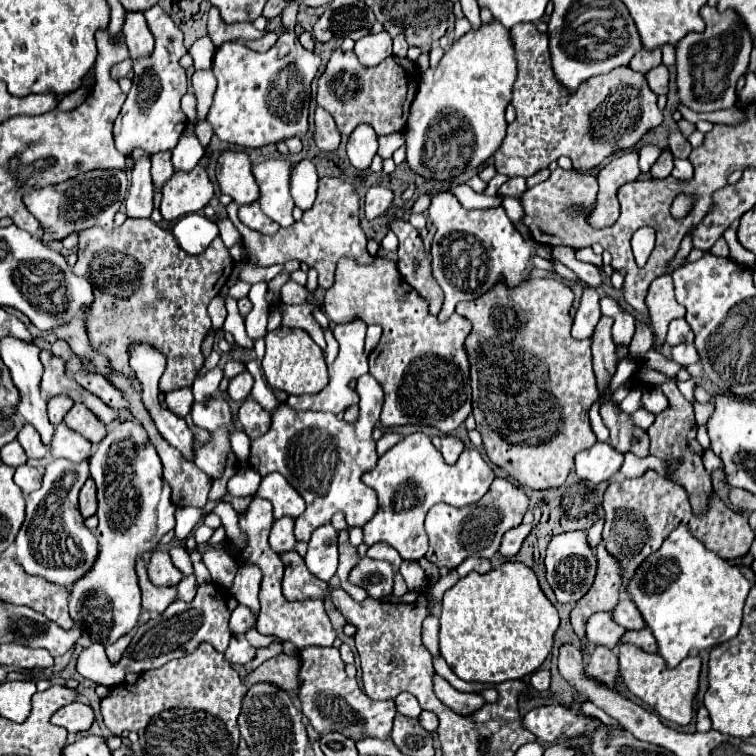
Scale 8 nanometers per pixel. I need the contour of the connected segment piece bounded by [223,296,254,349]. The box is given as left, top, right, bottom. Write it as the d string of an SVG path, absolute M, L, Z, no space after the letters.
M227 296L226 309L228 315L223 325L223 331L231 333L238 346L244 349L252 349L254 342L246 333L244 318L239 314L237 300Z

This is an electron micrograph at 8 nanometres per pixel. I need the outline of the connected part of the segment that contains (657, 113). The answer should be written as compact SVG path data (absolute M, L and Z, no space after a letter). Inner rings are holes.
M520 23L510 29L512 41L516 47L516 59L518 59L518 79L514 83L514 97L512 105L516 109L516 121L508 125L508 133L494 153L494 167L498 173L504 173L508 177L530 177L538 173L540 169L548 167L552 161L558 161L558 157L566 155L572 159L574 169L578 171L590 171L598 167L606 157L632 149L642 135L658 127L662 123L662 111L656 105L656 95L646 83L646 77L642 73L632 71L630 67L612 69L606 75L592 77L584 81L574 95L568 95L566 89L558 83L554 77L552 65L550 65L550 51L548 51L548 35L538 33L534 23ZM606 101L606 115L596 115L596 125L592 121L592 113Z

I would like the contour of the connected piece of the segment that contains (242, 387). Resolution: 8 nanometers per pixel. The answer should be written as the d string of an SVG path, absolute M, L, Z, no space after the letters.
M244 371L244 373L236 375L236 377L230 381L230 385L228 385L228 395L230 395L232 401L244 401L244 399L250 395L252 387L254 387L254 377L252 377L248 371Z

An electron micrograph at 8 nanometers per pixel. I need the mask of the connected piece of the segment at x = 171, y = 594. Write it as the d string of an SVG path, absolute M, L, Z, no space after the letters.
M142 557L136 561L136 573L142 589L142 607L150 613L162 613L170 603L176 601L176 587L156 587L146 573L146 563Z

